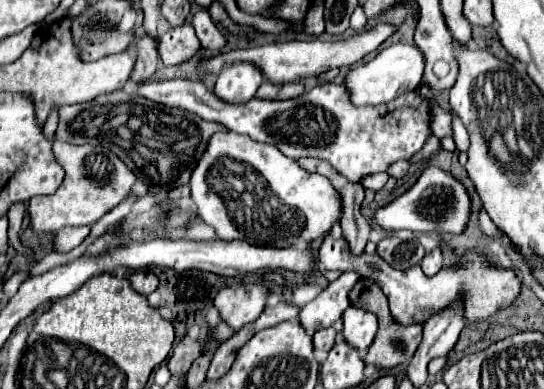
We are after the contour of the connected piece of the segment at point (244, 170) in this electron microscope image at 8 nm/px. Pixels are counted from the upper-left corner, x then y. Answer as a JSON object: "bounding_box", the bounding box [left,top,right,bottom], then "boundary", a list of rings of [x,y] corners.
{"bounding_box":[190,133,342,247],"boundary":[[[216,133],[208,143],[200,165],[194,169],[190,187],[194,181],[192,201],[196,203],[198,217],[216,229],[218,237],[224,241],[248,241],[252,245],[262,247],[292,247],[312,243],[314,239],[324,239],[334,225],[340,223],[342,217],[342,199],[332,187],[332,183],[318,173],[310,173],[302,169],[296,161],[288,159],[276,147],[256,143],[250,137],[240,133]]]}

